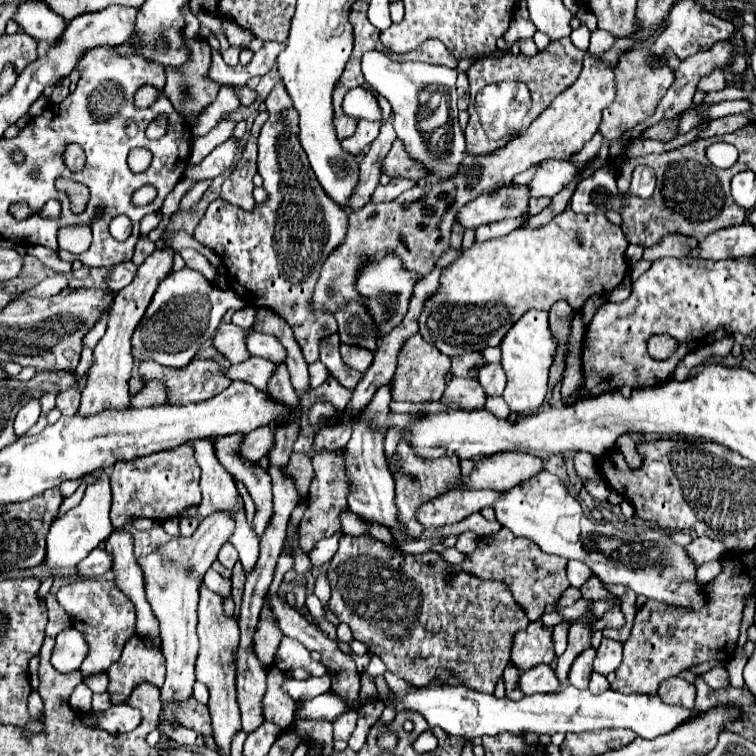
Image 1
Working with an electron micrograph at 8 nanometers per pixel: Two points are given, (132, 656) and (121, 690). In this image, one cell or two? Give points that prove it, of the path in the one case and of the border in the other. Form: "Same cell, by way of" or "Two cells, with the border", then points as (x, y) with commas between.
Same cell, by way of (138, 668)

